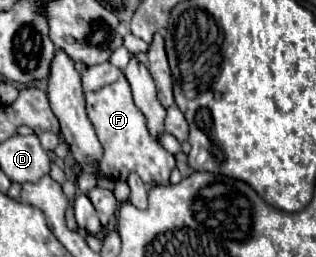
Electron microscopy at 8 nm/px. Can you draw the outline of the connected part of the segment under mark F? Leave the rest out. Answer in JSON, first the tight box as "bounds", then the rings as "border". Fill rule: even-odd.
{"bounds":[81,62,175,186],"border":[[[105,62],[83,70],[81,76],[83,76],[83,96],[87,104],[87,116],[103,146],[103,156],[97,162],[99,174],[115,182],[117,180],[125,182],[131,172],[137,172],[139,178],[149,186],[169,184],[169,174],[175,168],[175,158],[149,136],[145,116],[135,106],[129,82],[123,76],[123,72]]]}

